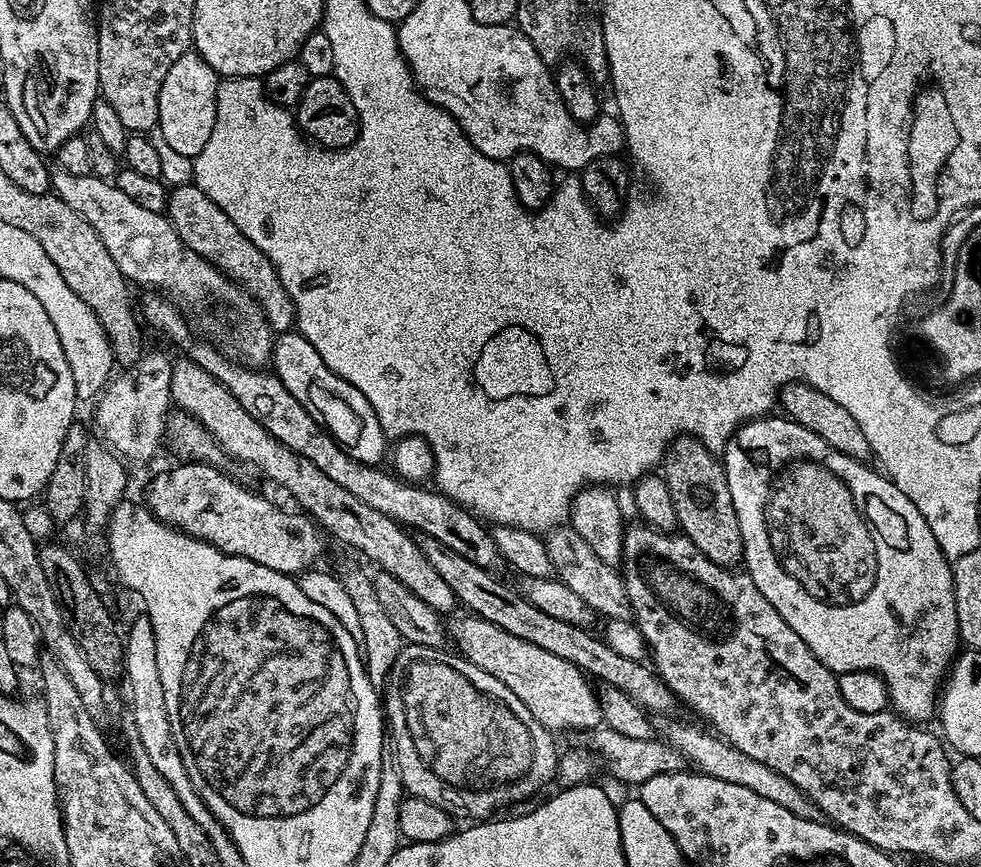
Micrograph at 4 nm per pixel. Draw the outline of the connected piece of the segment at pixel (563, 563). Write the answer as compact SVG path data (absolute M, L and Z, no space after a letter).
M563 524L554 528L547 535L545 548L551 559L555 577L569 586L584 604L592 608L593 613L600 615L601 612L608 620L627 620L632 616L621 573L613 565L602 561L571 525Z

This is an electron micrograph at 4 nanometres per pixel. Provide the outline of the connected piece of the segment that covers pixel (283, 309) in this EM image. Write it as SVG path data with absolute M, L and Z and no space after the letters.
M195 182L178 185L169 191L166 215L182 242L186 242L194 254L209 260L219 272L227 274L260 302L273 333L293 331L296 307L286 294L286 286L282 286L282 278L278 278L278 270L274 270L270 258L266 258L266 254L262 254L262 250L258 250L258 246L254 246L254 242L250 242L250 238L246 238L234 222L230 222L227 214L210 198L206 198L206 194L202 194Z

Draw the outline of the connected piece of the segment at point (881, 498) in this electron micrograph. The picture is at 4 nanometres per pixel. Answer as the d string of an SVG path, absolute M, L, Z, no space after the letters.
M769 414L748 421L736 431L725 446L722 463L726 482L730 486L730 498L734 502L734 514L738 514L738 530L742 530L742 546L744 547L743 567L749 578L758 586L760 593L782 614L786 626L806 642L806 646L830 671L837 674L850 670L866 670L877 672L888 687L888 698L891 707L905 720L928 722L937 715L938 697L942 685L958 655L962 641L958 630L958 614L954 598L954 582L952 581L952 564L942 554L938 546L938 538L934 538L934 530L926 526L926 518L918 514L918 506L898 490L893 480L888 479L883 471L869 465L863 460L855 460L842 454L830 446L830 442L822 442L818 434L806 430L798 422L788 419L783 414Z

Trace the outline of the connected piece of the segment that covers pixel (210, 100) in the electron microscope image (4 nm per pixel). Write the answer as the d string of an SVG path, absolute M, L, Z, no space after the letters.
M193 49L182 54L182 57L170 66L159 91L159 122L156 128L162 132L164 139L177 153L195 159L206 146L217 117L219 81L220 77L214 68Z

